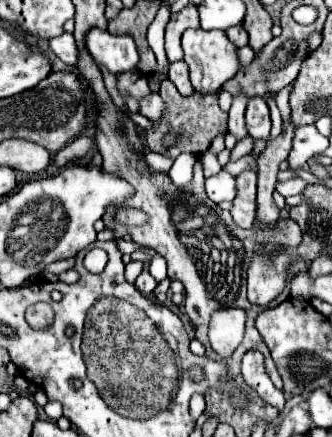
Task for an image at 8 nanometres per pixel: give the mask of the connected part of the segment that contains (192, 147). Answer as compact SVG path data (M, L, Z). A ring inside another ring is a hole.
M164 80L162 86L160 86L160 96L166 104L166 110L162 114L162 118L158 122L152 122L152 130L142 130L142 136L146 140L146 146L148 150L156 150L156 152L164 152L164 146L162 146L162 136L166 132L180 132L182 134L182 140L180 146L184 146L184 152L204 152L212 138L216 134L224 134L226 132L226 120L228 120L228 114L220 110L218 106L218 94L200 94L200 92L194 92L192 96L182 96L176 86L170 82L170 80Z

